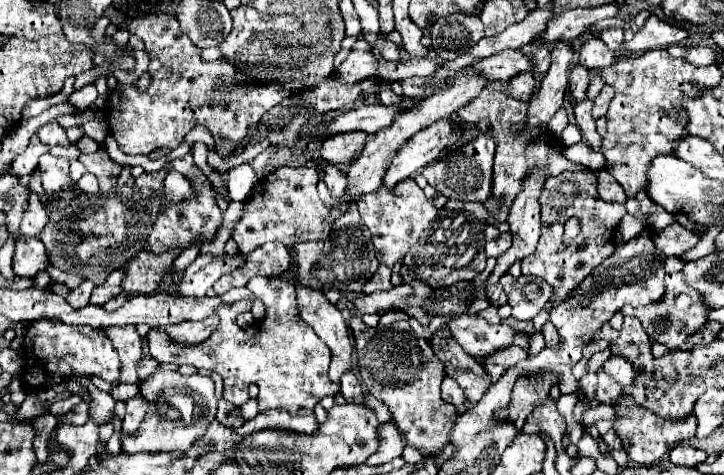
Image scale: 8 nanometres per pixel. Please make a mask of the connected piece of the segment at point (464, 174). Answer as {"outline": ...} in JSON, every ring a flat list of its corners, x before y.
{"outline":[[479,135,467,145,461,145,441,157,437,163,425,167,421,175,427,179,429,185,433,185,437,191,441,191,447,199,459,199,459,201,485,201,491,195,491,173,493,173,493,153,495,153,495,141,491,137]]}

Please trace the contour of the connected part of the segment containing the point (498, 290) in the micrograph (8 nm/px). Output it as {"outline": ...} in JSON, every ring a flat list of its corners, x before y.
{"outline":[[485,283,485,289,487,289,487,297,491,299,491,305,499,307,499,305,505,305,507,303,507,295,505,295,505,289,497,283,497,285,487,285]]}

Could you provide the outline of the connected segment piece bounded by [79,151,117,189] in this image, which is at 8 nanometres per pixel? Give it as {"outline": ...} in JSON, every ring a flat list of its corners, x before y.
{"outline":[[97,151,93,155,81,155,79,161,85,165,89,173,95,173,103,189,115,189,117,181,111,181,111,159,105,151]]}

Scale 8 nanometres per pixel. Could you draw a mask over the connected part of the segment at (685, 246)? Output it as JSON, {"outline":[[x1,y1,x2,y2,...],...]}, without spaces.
{"outline":[[671,225,663,231,657,231,653,243,667,257,681,257,685,251,693,249,699,243,699,237,681,225]]}

